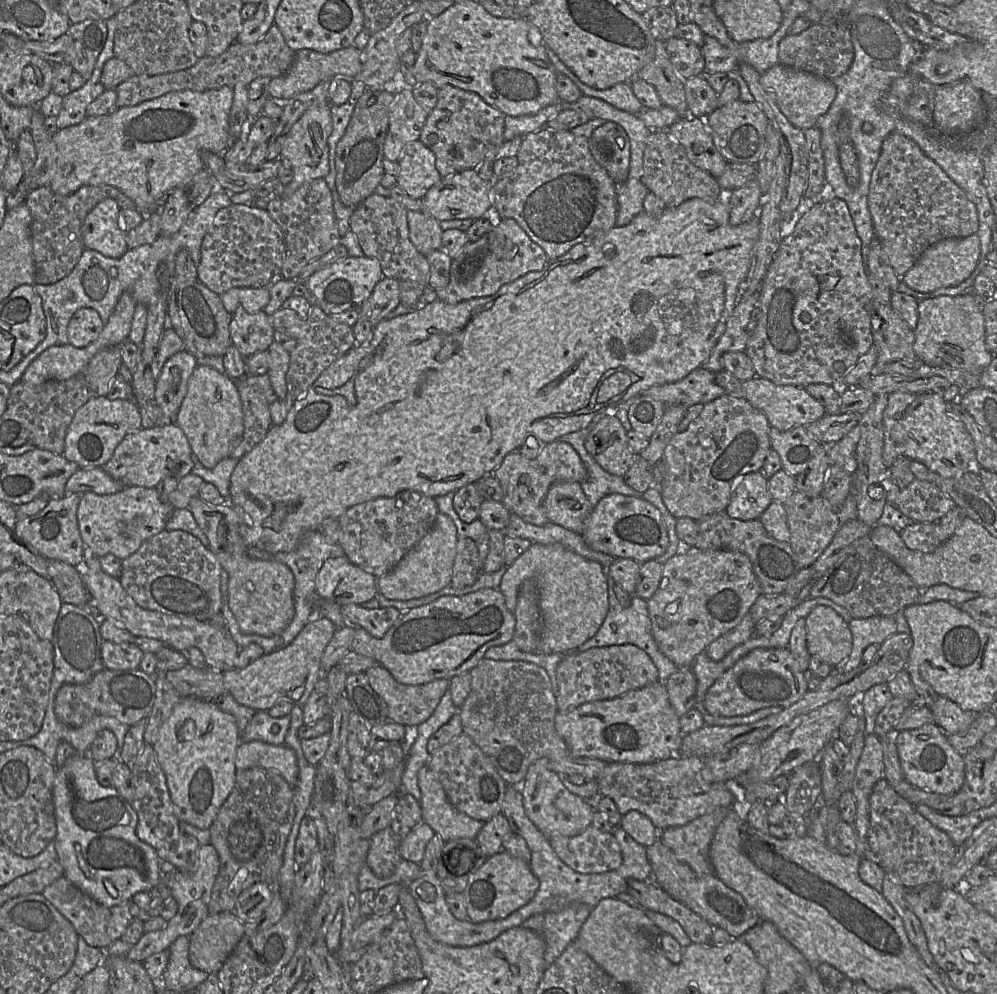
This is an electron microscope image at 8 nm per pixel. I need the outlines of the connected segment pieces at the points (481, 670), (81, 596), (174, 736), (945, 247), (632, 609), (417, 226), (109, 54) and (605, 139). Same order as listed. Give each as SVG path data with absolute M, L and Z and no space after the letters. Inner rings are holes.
M483 658L469 671L469 674L471 690L457 711L461 717L463 734L468 735L489 757L508 785L522 785L528 768L536 761L540 761L557 774L580 774L587 781L598 778L608 763L596 758L572 756L567 744L556 731L555 716L558 713L558 707L551 681L544 668L526 661Z
M48 560L48 578L63 603L91 608L91 596L83 582L80 568L59 560Z
M183 697L173 708L170 717L160 727L153 744L156 760L162 768L180 822L192 824L200 829L209 829L217 814L230 795L236 781L235 756L241 743L236 719L222 711L215 701L196 697Z
M977 234L964 238L942 239L927 248L915 265L902 277L907 286L919 292L933 292L943 287L959 285L972 275L980 258Z
M608 573L607 580L609 600L609 609L607 615L597 633L583 644L579 645L572 652L583 652L589 648L605 647L610 645L633 644L649 655L658 670L658 682L665 683L665 681L672 674L680 669L660 651L653 637L652 623L647 608L647 600L639 597L636 594L632 594L630 605L628 607L624 607L621 605L616 597L616 594L613 592L612 588L613 585L615 585L615 582Z
M421 211L407 212L409 238L422 255L440 250L442 245L442 233L439 221Z
M113 16L106 20L106 24L108 29L107 38L96 60L91 77L81 88L63 96L62 107L56 117L58 130L77 125L83 121L86 118L87 106L105 91L100 78L105 62L114 57L114 35L117 27L116 17Z
M606 121L601 124L599 127L594 129L589 140L590 152L595 159L595 161L608 173L608 175L613 179L616 184L616 193L617 193L617 184L623 183L627 180L629 174L629 165L630 165L630 141L627 136L627 133L622 126L615 122Z

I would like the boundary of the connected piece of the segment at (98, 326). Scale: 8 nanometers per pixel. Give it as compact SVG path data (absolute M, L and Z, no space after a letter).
M80 308L73 314L68 325L69 343L78 348L85 347L98 338L103 326L101 316L95 309Z

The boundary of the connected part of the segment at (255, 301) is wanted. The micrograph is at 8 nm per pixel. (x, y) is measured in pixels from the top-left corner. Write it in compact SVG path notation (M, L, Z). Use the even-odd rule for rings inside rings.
M233 287L220 295L224 308L233 314L238 306L242 306L248 313L264 310L270 300L269 287Z

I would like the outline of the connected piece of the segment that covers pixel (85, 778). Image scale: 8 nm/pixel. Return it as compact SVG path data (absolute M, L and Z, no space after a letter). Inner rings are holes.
M75 753L56 769L53 782L53 804L56 820L54 838L57 860L64 868L64 877L98 903L113 907L132 899L139 892L150 891L161 880L160 858L155 849L136 834L138 817L130 802L113 787L102 786L96 777L90 756Z

